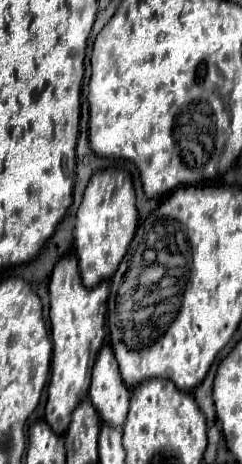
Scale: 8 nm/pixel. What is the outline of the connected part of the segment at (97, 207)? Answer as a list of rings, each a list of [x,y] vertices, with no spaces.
[[[124,169],[96,171],[84,189],[84,197],[76,213],[76,229],[74,229],[74,245],[76,245],[74,251],[86,287],[94,287],[98,285],[98,281],[110,279],[114,275],[134,237],[136,225],[138,225],[136,193],[130,173]]]

